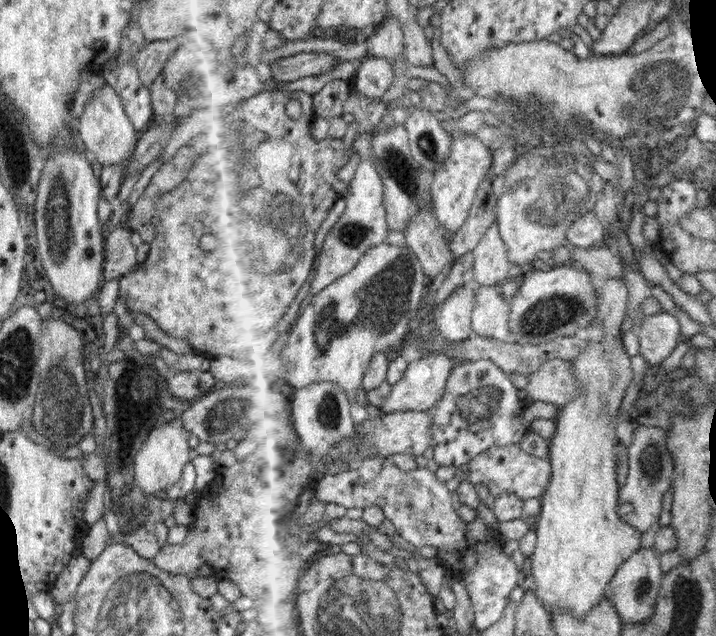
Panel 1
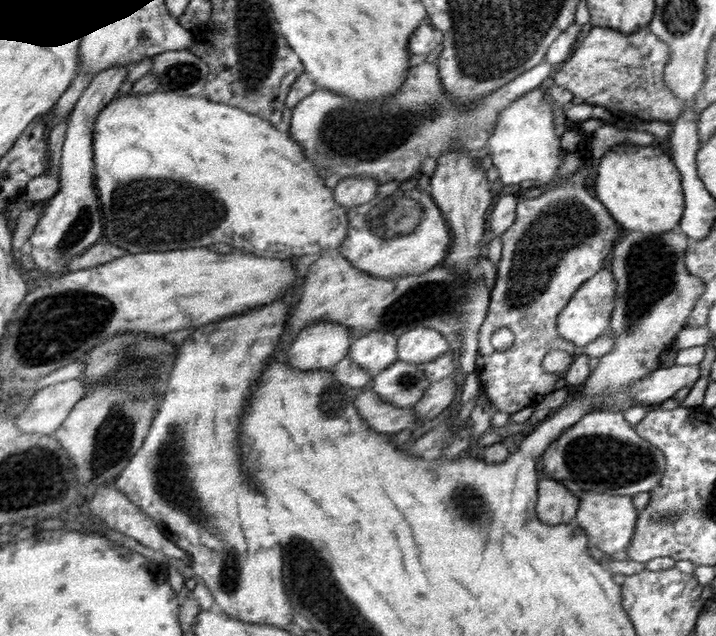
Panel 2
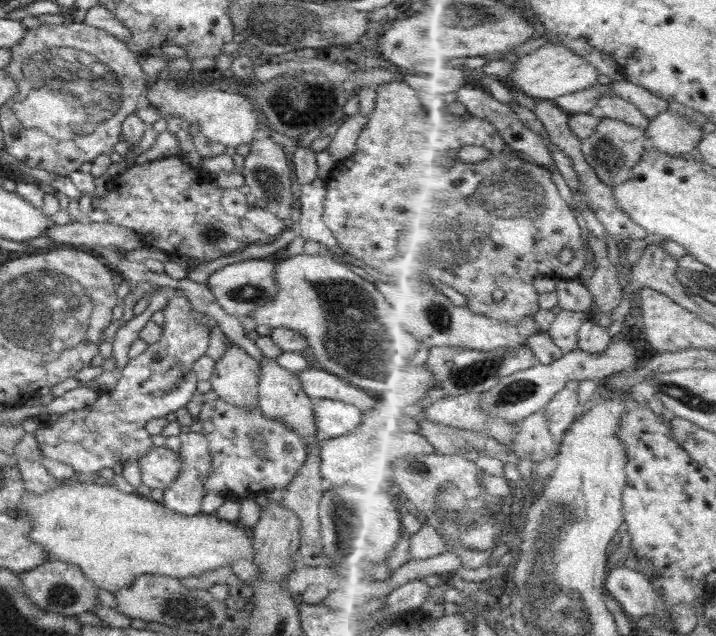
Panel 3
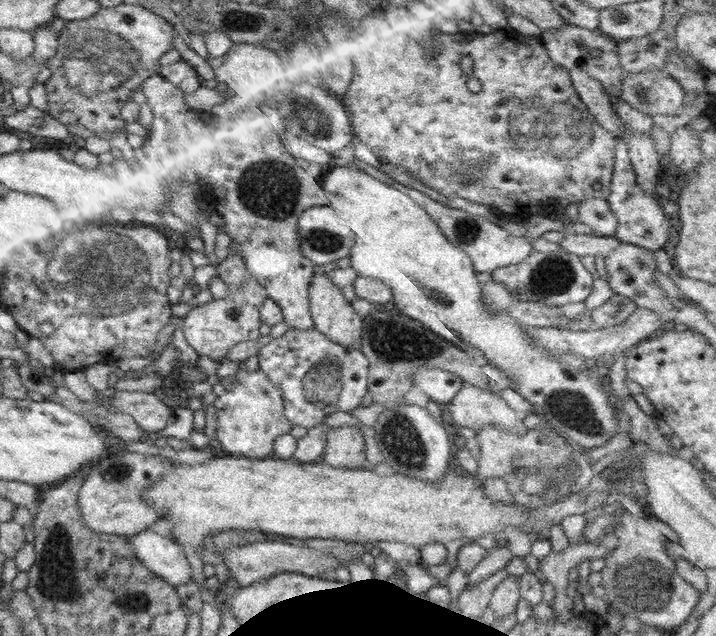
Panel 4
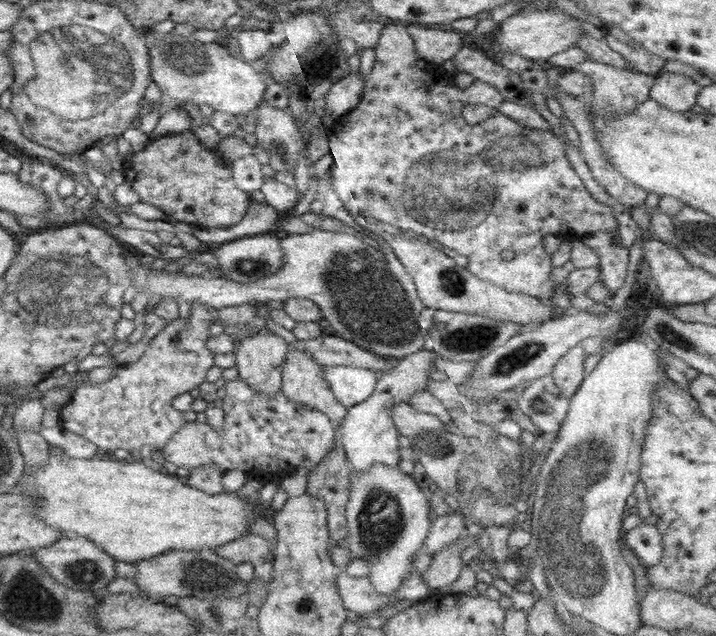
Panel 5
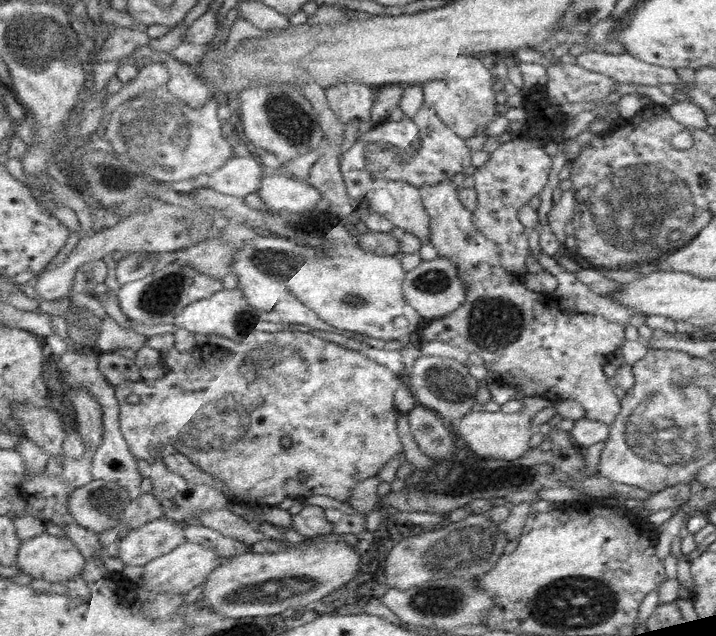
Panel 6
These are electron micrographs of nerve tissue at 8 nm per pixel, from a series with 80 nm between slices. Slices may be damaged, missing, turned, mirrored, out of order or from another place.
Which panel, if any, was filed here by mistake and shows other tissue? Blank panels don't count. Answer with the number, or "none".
2

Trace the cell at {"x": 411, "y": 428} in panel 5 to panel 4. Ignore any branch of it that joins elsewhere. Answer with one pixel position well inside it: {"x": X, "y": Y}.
{"x": 475, "y": 407}

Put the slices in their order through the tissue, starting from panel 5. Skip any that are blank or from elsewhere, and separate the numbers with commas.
5, 3, 1, 6, 4

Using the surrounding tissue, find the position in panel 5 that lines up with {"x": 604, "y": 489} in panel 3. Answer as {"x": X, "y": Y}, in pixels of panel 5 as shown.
{"x": 620, "y": 444}

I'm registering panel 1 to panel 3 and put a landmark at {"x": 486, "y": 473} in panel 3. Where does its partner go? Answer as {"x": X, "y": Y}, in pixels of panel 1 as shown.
{"x": 513, "y": 178}

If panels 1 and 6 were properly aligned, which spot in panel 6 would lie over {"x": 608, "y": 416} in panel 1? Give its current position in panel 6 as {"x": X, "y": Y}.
{"x": 370, "y": 30}

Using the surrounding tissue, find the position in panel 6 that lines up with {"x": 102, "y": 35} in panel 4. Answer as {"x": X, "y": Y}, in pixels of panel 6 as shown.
{"x": 673, "y": 453}

